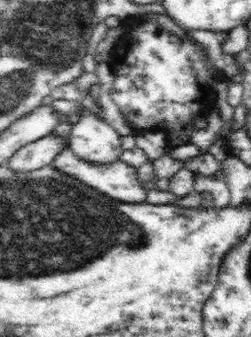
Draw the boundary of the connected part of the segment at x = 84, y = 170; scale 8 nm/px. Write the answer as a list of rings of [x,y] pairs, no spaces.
[[[65,147],[55,159],[53,159],[54,169],[58,173],[77,178],[77,180],[87,184],[89,187],[108,195],[111,199],[122,201],[123,203],[145,203],[147,199],[147,190],[137,178],[137,169],[131,167],[123,160],[115,163],[87,163],[78,158],[76,153],[68,147]]]

